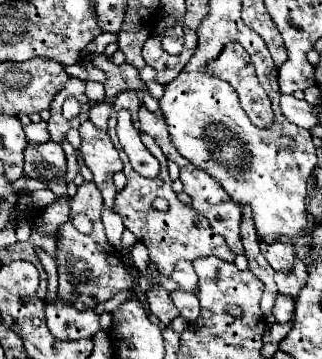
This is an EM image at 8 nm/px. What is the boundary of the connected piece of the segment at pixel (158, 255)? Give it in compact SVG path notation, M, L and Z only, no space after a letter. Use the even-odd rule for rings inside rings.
M123 91L123 93L119 93L119 95L115 97L113 113L111 113L111 117L109 117L109 137L111 137L115 149L117 149L119 155L121 155L121 161L123 161L123 165L125 165L125 167L123 167L123 173L127 175L127 185L125 185L125 189L119 191L117 197L115 197L115 213L119 213L119 215L123 217L123 225L125 225L131 233L135 233L135 237L137 237L139 241L145 243L145 247L149 249L151 259L155 261L157 269L159 269L165 277L171 275L175 263L182 259L193 261L199 257L213 255L219 257L219 259L223 259L223 261L234 262L235 255L233 255L233 251L227 247L225 239L219 237L219 235L213 235L211 229L203 223L203 219L199 219L199 213L193 211L193 207L183 205L183 203L177 199L175 191L171 189L171 179L169 179L169 173L167 173L167 157L165 157L163 151L159 149L159 145L157 145L147 133L143 133L143 131L141 131L141 141L143 141L145 147L159 159L159 163L161 163L161 173L157 175L157 179L145 179L145 177L141 177L141 175L137 175L137 173L133 171L133 167L131 167L127 155L123 153L123 149L121 149L121 145L119 145L119 139L117 139L117 133L115 133L115 121L117 121L117 113L119 113L121 109L127 109L131 115L137 115L139 105L141 105L141 101L139 101L139 97L137 97L135 91ZM159 197L169 201L169 209L167 209L167 211L157 211L157 209L153 207L153 201L159 199Z

